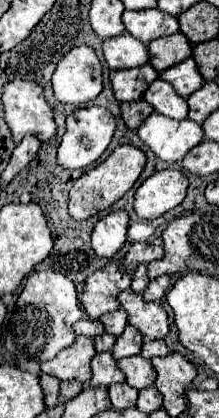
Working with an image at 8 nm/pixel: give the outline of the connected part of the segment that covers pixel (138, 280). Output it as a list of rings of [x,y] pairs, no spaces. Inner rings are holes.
[[[139,264],[137,270],[133,272],[133,284],[131,284],[131,290],[137,292],[137,294],[141,294],[141,292],[147,288],[149,282],[151,282],[151,280],[149,280],[149,276],[147,276],[147,266],[145,266],[145,264]]]

